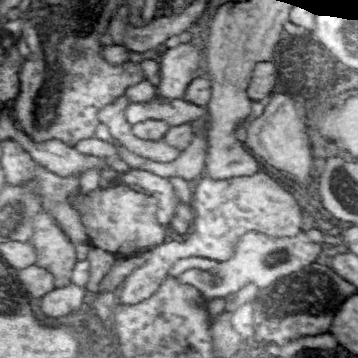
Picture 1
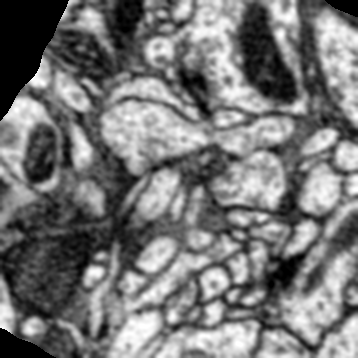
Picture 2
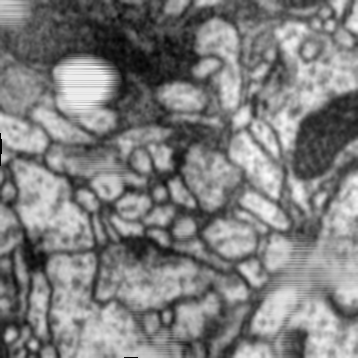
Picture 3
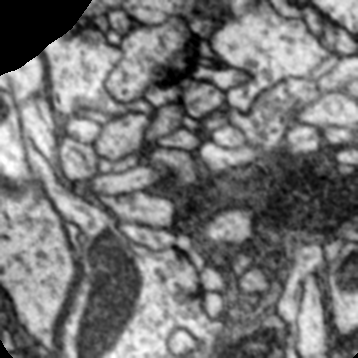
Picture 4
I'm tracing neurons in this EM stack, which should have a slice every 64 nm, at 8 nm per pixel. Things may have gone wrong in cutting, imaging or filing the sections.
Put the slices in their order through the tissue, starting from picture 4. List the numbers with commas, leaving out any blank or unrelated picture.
4, 3, 2, 1

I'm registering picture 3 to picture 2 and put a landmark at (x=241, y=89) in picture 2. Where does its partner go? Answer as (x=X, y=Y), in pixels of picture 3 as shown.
(x=294, y=127)

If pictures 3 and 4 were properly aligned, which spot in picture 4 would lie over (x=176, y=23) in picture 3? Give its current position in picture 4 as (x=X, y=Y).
(x=297, y=268)

